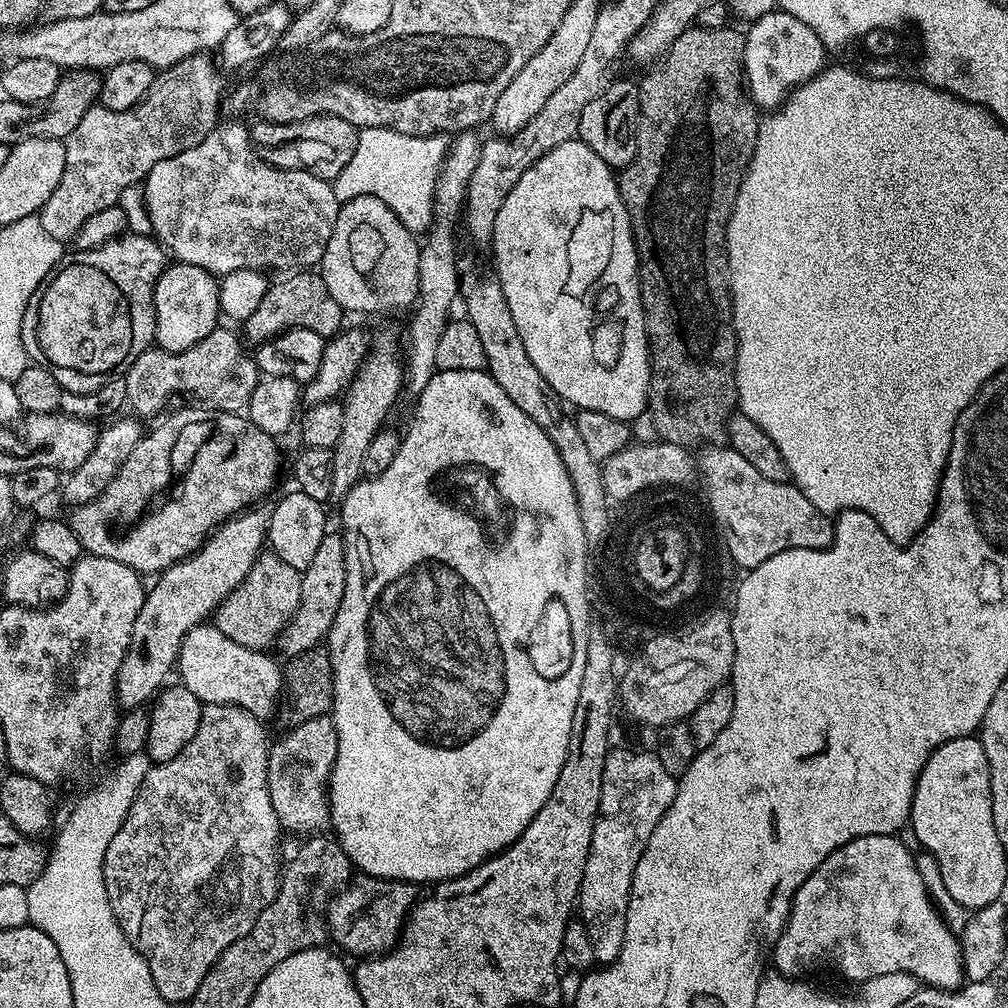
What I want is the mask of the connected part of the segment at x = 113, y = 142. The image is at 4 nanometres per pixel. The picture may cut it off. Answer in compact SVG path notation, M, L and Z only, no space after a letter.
M207 55L191 56L172 68L159 73L148 96L130 110L115 112L94 106L86 110L82 122L74 126L66 146L66 170L62 170L62 182L54 194L40 207L39 218L46 234L61 242L71 241L82 230L83 223L107 207L119 205L120 196L126 189L139 185L145 176L166 158L182 150L190 150L213 132L222 116L222 97L225 95L224 80L216 73L217 65L208 61Z

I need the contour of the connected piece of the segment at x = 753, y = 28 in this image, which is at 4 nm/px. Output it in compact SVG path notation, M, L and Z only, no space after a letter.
M773 10L762 18L751 21L746 28L744 46L744 83L753 104L760 110L775 110L808 80L824 71L826 49L824 43L788 12Z

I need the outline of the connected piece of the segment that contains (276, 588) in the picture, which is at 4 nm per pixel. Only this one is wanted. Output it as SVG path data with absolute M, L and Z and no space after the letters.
M271 550L261 551L254 562L250 574L228 597L216 607L214 626L234 638L238 646L246 646L252 652L262 652L279 641L280 632L292 621L292 616L300 605L302 594L302 573L294 566L286 566Z

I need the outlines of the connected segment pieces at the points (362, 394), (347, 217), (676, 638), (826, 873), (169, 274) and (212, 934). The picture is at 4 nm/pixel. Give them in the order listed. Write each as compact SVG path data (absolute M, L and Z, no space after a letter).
M384 340L380 345L373 347L369 351L368 355L365 356L364 361L360 363L360 369L356 371L356 377L353 378L352 383L348 385L348 391L343 397L342 403L344 405L344 413L342 414L342 438L338 438L338 442L334 445L332 449L332 461L334 462L334 482L330 485L330 490L332 491L332 500L339 502L346 498L346 494L353 488L355 484L359 484L362 479L362 457L365 456L366 450L370 447L370 442L374 442L374 434L378 434L382 427L385 425L384 419L388 416L388 411L396 404L396 399L399 398L400 392L402 396L402 389L404 388L404 366L402 363L401 353L398 351L398 348L395 348L390 341Z
M359 196L341 203L334 234L326 242L318 271L326 290L345 313L365 312L376 316L379 312L411 309L418 294L418 258L420 244L417 237L382 202L373 196Z
M712 610L707 619L672 636L663 636L638 652L632 668L623 669L618 680L618 704L632 720L659 730L665 724L687 721L706 694L732 675L734 662L732 618L726 611Z
M875 834L859 836L846 842L846 846L834 850L834 854L830 854L830 858L826 858L826 862L822 862L822 866L818 866L818 870L814 870L814 874L810 874L810 878L806 878L806 882L802 882L802 886L794 894L788 921L784 924L784 929L778 938L776 947L772 950L770 960L775 971L789 978L807 977L804 976L807 972L816 972L819 968L824 968L829 964L830 967L837 968L846 979L856 980L855 982L873 980L882 974L908 972L914 979L920 981L921 985L929 988L955 990L965 983L964 963L960 957L960 942L957 933L948 927L948 923L941 916L932 896L926 890L926 886L922 882L922 874L918 874L914 852L904 846L903 842L896 836L878 836Z
M172 262L165 267L152 295L156 315L155 343L162 351L188 350L218 327L222 320L218 302L219 289L219 279L202 270L202 266Z
M233 704L203 705L202 718L198 722L194 738L190 738L182 754L170 758L170 762L153 764L134 798L134 806L130 806L130 814L126 814L126 822L122 822L118 834L114 834L114 842L106 846L104 881L116 921L122 926L134 950L142 954L146 966L150 966L150 974L154 978L154 986L158 986L158 994L162 994L162 998L166 998L173 1006L180 1006L191 1000L198 986L202 986L202 978L206 978L206 974L212 969L214 962L218 962L226 946L250 934L254 922L258 922L258 914L262 914L262 910L266 910L266 906L274 902L276 891L280 889L282 859L280 860L279 848L282 829L274 814L274 806L270 806L270 790L266 786L270 739L268 740L267 734L264 733L264 727L258 718Z

